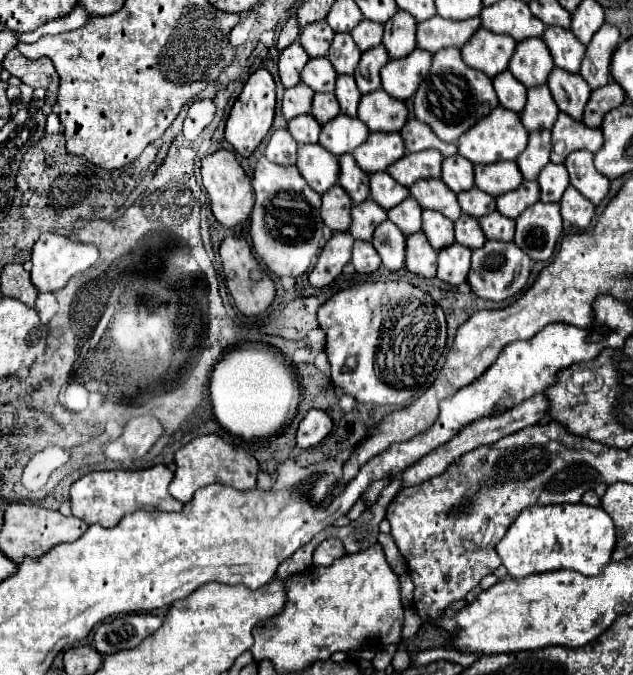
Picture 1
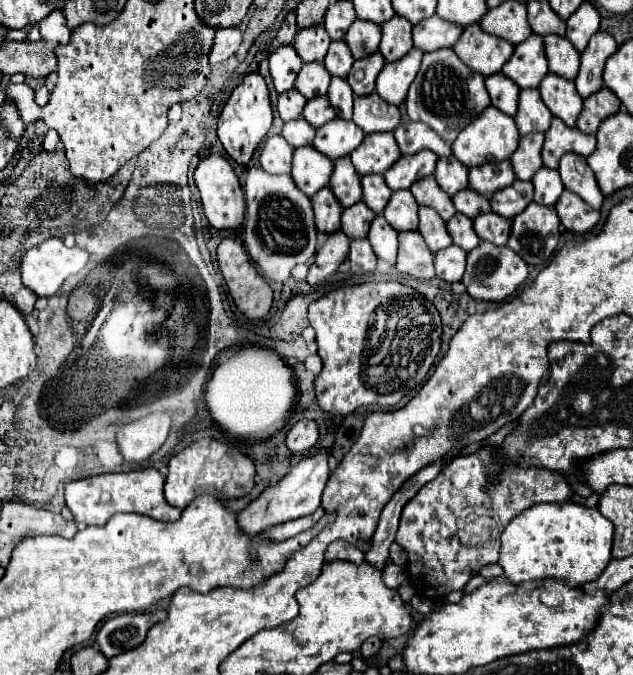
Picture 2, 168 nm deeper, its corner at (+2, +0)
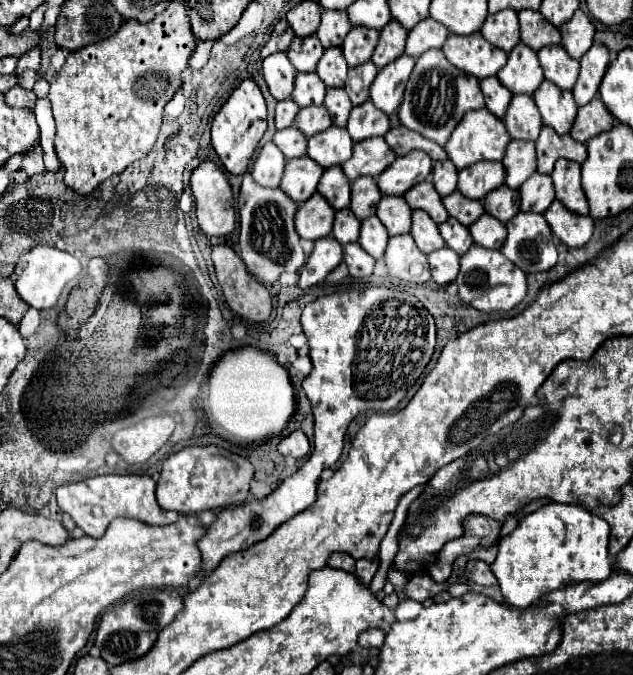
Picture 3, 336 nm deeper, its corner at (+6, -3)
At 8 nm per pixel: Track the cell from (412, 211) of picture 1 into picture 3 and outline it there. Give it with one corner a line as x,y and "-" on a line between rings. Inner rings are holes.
382,197
376,207
376,217
384,223
390,235
410,233
412,209
404,197

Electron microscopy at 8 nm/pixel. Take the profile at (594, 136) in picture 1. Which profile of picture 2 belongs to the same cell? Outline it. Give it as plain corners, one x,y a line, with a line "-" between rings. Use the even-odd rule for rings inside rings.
560,118
552,120
550,130
546,132
544,148
542,148
542,160
548,168
558,168
558,162
564,154
574,152
580,156
590,156
596,148
596,136
580,132
576,126
566,126

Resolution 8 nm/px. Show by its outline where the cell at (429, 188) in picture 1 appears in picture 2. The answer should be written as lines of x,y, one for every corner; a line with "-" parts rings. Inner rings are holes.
428,176
428,178
422,178
420,182
414,182
410,192
420,206
434,208
446,222
456,214
452,198
438,186
434,176

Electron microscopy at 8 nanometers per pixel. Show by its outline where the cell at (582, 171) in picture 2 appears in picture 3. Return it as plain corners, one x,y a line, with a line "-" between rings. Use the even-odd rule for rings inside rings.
558,159
552,171
552,181
556,187
556,199
566,205
566,209
588,215
588,201
580,185
580,165
574,161

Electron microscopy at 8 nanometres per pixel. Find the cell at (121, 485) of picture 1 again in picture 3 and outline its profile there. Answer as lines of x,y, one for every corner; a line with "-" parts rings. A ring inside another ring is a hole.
98,475
78,483
66,483
58,487
56,497
58,497
58,507
64,513
68,513
86,535
98,539
104,535
106,527
116,517
130,517
148,525
174,523
180,517
180,513
162,509
156,501
154,487
156,483
148,475

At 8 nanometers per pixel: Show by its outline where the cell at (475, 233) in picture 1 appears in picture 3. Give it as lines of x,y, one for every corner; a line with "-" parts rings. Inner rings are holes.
448,217
448,221
444,225
440,225
440,235
444,237
446,245
450,249
454,249
458,255
464,255
470,249
470,245
474,243
472,235
468,233
468,227
460,225
460,221
456,221
454,217

